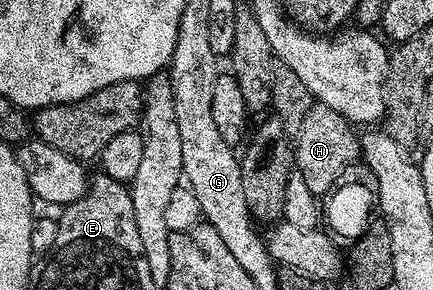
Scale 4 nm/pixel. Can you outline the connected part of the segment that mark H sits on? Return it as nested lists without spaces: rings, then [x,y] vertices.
[[[315,103],[312,104],[309,115],[305,115],[301,131],[293,138],[293,165],[317,199],[327,196],[341,171],[360,160],[360,134],[354,131],[356,132],[352,122],[333,111],[333,107]]]

